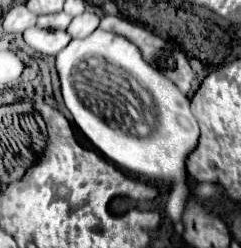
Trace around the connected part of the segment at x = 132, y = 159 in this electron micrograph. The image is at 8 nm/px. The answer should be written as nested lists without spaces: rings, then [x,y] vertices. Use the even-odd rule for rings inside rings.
[[[97,30],[85,40],[77,40],[77,38],[71,40],[71,44],[63,52],[57,54],[57,72],[61,78],[65,106],[69,108],[79,130],[115,166],[119,166],[139,178],[147,178],[153,182],[167,182],[171,186],[171,190],[169,190],[169,208],[165,208],[165,212],[173,222],[181,222],[181,212],[185,210],[185,204],[189,198],[185,160],[187,160],[189,152],[193,152],[193,148],[197,146],[197,140],[199,140],[199,126],[189,110],[189,98],[169,78],[161,76],[155,68],[151,68],[143,60],[143,56],[135,44],[131,44],[127,38],[121,38],[121,36],[117,36],[113,32],[105,32],[105,30]],[[89,58],[101,58],[113,66],[119,66],[129,76],[133,76],[141,88],[145,88],[153,96],[155,116],[157,116],[157,128],[153,134],[149,134],[145,138],[125,134],[121,128],[107,126],[99,116],[95,116],[93,112],[89,112],[89,108],[83,106],[83,102],[79,100],[77,90],[73,86],[73,68],[79,62],[87,62]]]

